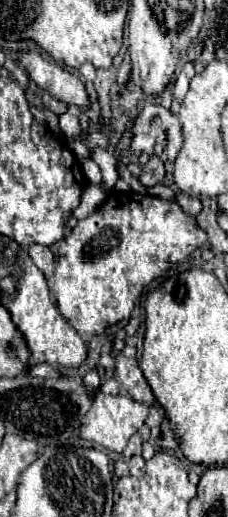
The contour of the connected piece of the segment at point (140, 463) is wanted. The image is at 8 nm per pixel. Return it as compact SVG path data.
M133 456L129 460L129 472L135 478L141 478L145 474L145 460L143 460L143 456Z

